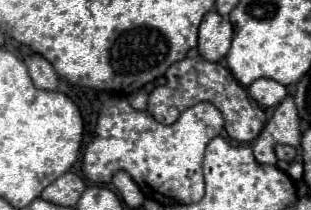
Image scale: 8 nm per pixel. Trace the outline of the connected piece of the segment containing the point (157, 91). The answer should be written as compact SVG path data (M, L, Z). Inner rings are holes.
M184 58L180 62L174 62L166 74L166 84L158 84L152 88L150 96L148 96L148 112L152 112L152 118L160 124L174 124L178 120L178 116L186 110L192 108L200 102L210 102L214 104L224 118L224 130L226 136L234 142L240 144L250 144L258 138L262 126L264 126L264 110L254 106L248 98L248 92L242 84L236 82L236 78L232 76L232 72L228 68L224 68L218 62L206 62L204 58Z

